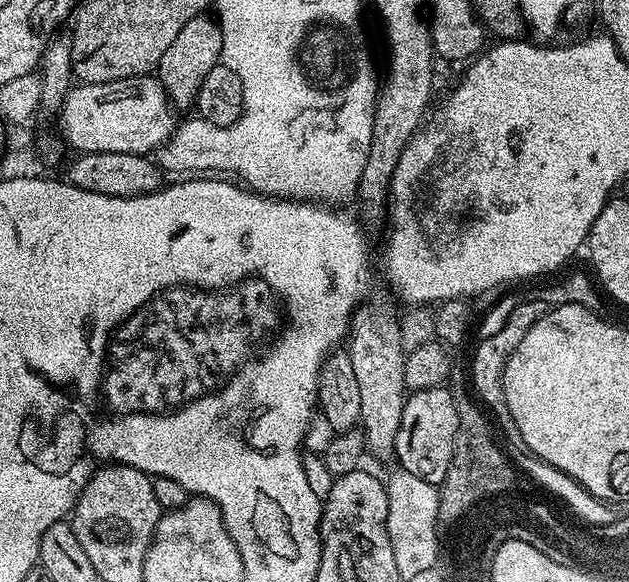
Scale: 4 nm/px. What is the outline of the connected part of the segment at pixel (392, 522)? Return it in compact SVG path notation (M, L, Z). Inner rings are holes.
M394 468L390 478L385 479L385 483L388 496L386 527L392 540L392 556L396 556L396 562L430 564L436 551L436 536L432 536L432 522L438 522L438 487L428 484L428 480L420 480L420 476L412 476L412 472L401 468ZM420 554L424 556L424 560L418 558Z

